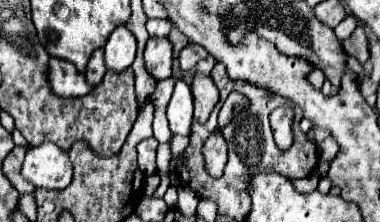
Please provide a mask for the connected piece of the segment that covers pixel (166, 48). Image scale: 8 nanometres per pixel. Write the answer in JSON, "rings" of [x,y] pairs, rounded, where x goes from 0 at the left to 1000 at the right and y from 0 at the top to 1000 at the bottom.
{"rings":[[[392,171],[382,207],[382,306],[408,360],[450,351],[455,207],[439,171]]]}

